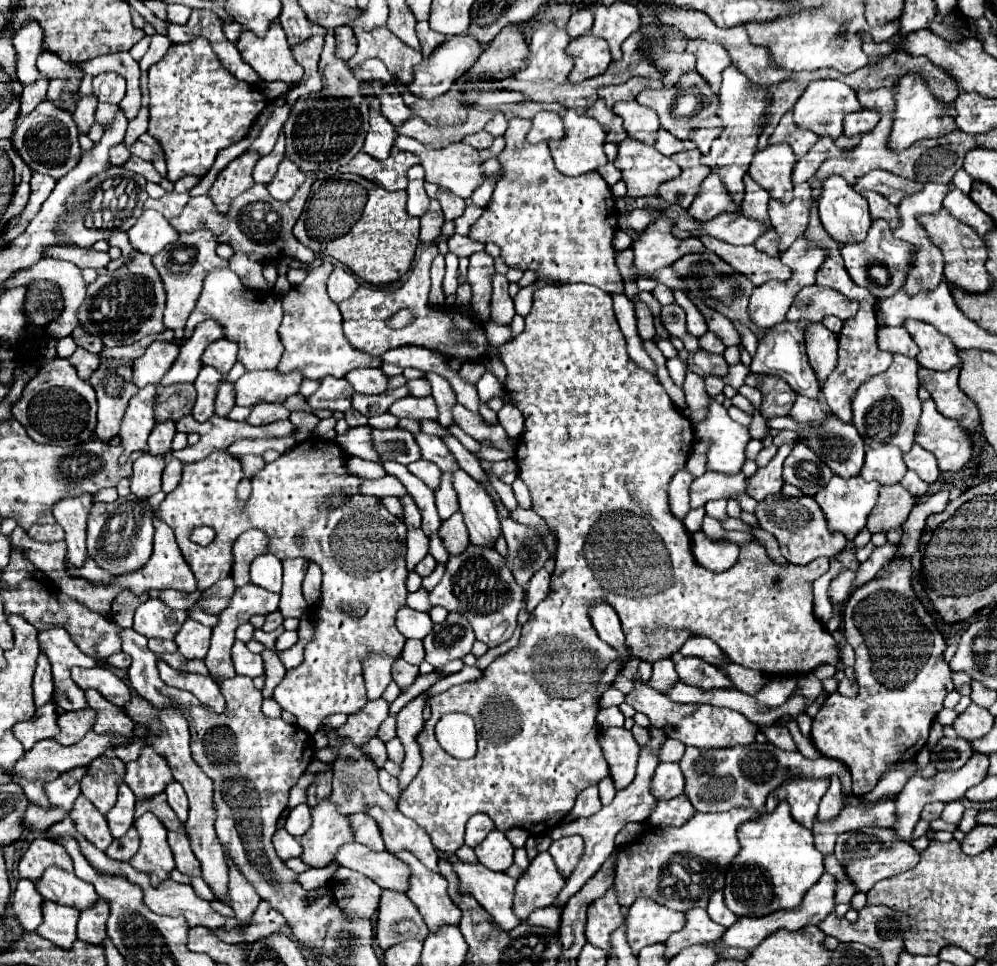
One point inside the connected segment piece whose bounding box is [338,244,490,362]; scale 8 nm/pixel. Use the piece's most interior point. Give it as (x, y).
(456, 332)

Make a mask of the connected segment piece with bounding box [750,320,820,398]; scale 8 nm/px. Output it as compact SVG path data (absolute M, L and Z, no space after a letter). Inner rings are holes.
M804 320L800 322L780 322L776 326L772 326L772 330L766 334L766 338L760 340L756 356L752 358L752 366L750 372L752 374L772 374L772 376L780 376L784 378L794 392L804 394L808 398L818 398L820 392L820 384L816 374L812 372L812 366L806 358L806 350L804 350L804 328L802 328Z

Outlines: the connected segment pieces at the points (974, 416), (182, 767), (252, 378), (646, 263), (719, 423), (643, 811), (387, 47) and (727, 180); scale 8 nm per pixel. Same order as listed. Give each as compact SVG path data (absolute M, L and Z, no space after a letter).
M954 366L948 372L936 372L928 368L918 370L920 384L930 392L936 408L946 418L960 422L960 426L974 436L980 430L980 410L978 406L958 388L958 374L960 366Z
M132 700L122 708L136 724L142 724L150 730L154 750L158 750L158 754L162 754L168 760L168 766L172 770L174 780L178 780L182 784L182 788L188 796L188 802L190 802L190 814L188 814L188 820L184 824L186 834L190 838L190 846L194 850L194 856L202 864L204 882L212 888L216 898L224 898L226 890L228 890L228 866L226 866L228 862L226 862L226 854L224 854L222 844L218 842L218 836L214 830L214 818L216 818L214 798L212 798L214 782L210 776L206 776L202 772L202 768L190 756L190 732L188 732L186 718L176 708L156 708L154 704L146 702L146 700Z
M246 372L234 384L238 406L256 406L260 402L284 402L288 396L296 394L302 382L300 372L280 374L270 372Z
M662 216L656 222L648 224L638 238L632 240L634 264L642 272L654 272L670 266L680 256L700 253L706 249L698 238L680 240L672 234L672 218Z
M712 400L708 414L696 424L696 434L708 440L706 470L722 474L738 474L746 462L744 450L750 442L748 428L728 428L728 418L712 418Z
M650 728L650 742L648 742L648 746L642 746L642 748L640 748L640 758L638 758L638 768L636 768L636 778L634 778L634 782L632 782L628 788L616 792L614 800L612 800L608 806L602 806L600 812L596 812L596 814L592 814L592 816L588 816L588 818L578 818L578 820L568 822L568 824L564 822L564 824L556 826L556 828L550 832L552 840L566 837L567 834L577 834L584 838L584 854L582 854L578 866L574 868L574 872L566 878L566 886L560 890L560 894L558 894L558 898L556 898L556 904L558 904L558 906L564 906L564 904L600 870L600 866L608 860L608 856L610 856L610 854L614 852L614 848L616 848L616 844L614 844L616 834L618 834L626 824L630 824L630 822L644 822L644 820L650 816L650 812L652 812L652 808L654 808L654 796L650 794L650 776L654 776L654 770L656 770L656 766L660 764L658 752L660 752L660 746L662 746L664 742L666 742L666 730Z
M386 26L374 28L370 32L354 28L354 36L358 40L358 52L348 60L350 66L358 66L368 58L380 58L390 74L398 76L402 84L412 82L414 66L422 62L422 54L418 50L406 46Z
M730 64L722 72L718 116L722 120L724 132L718 136L718 140L712 142L710 152L706 156L702 156L702 164L710 166L712 172L718 172L722 176L726 190L730 190L730 194L736 202L742 202L742 196L744 196L742 176L748 172L748 166L756 152L758 136L762 134L762 130L766 126L768 108L770 108L770 94L766 94L766 90L752 88L752 82L734 64Z

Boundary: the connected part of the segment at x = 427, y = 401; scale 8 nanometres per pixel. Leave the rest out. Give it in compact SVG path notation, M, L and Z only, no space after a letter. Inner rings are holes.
M414 396L400 398L388 408L388 412L394 414L396 418L414 418L414 420L422 420L422 418L436 420L438 418L436 402L432 396L428 396L428 398L414 398Z

